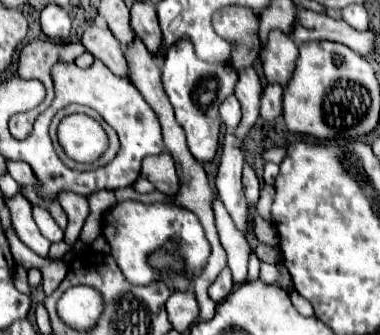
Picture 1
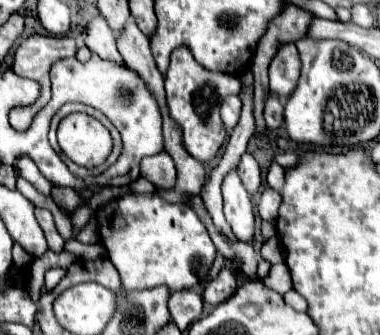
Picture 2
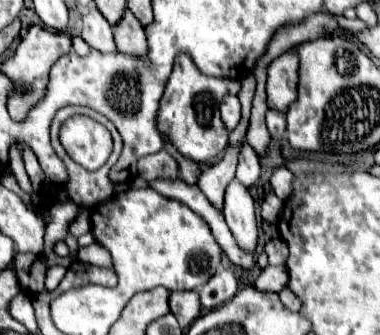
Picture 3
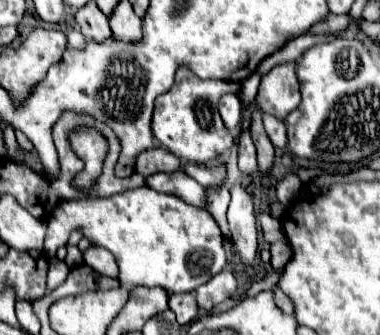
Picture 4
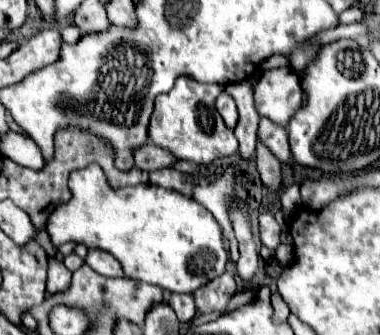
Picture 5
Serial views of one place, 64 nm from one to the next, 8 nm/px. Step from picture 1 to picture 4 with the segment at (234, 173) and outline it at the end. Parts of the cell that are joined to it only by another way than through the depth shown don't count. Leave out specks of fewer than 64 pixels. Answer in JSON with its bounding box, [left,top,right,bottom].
[228,184,258,266]

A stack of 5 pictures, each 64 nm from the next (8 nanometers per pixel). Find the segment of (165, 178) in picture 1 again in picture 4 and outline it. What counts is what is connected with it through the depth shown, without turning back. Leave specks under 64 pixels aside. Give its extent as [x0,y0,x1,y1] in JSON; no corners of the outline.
[136,146,180,176]

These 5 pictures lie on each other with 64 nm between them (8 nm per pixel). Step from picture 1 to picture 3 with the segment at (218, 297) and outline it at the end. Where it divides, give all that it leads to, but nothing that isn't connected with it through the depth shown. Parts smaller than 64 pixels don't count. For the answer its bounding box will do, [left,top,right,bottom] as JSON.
[200,268,238,310]

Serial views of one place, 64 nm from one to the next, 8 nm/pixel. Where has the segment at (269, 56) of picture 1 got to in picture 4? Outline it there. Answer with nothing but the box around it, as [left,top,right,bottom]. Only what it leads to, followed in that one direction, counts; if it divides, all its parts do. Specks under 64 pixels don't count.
[256,64,300,120]

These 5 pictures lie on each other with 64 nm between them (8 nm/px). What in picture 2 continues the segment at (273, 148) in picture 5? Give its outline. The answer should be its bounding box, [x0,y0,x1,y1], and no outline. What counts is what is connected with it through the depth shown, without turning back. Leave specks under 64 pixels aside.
[264,94,284,130]

